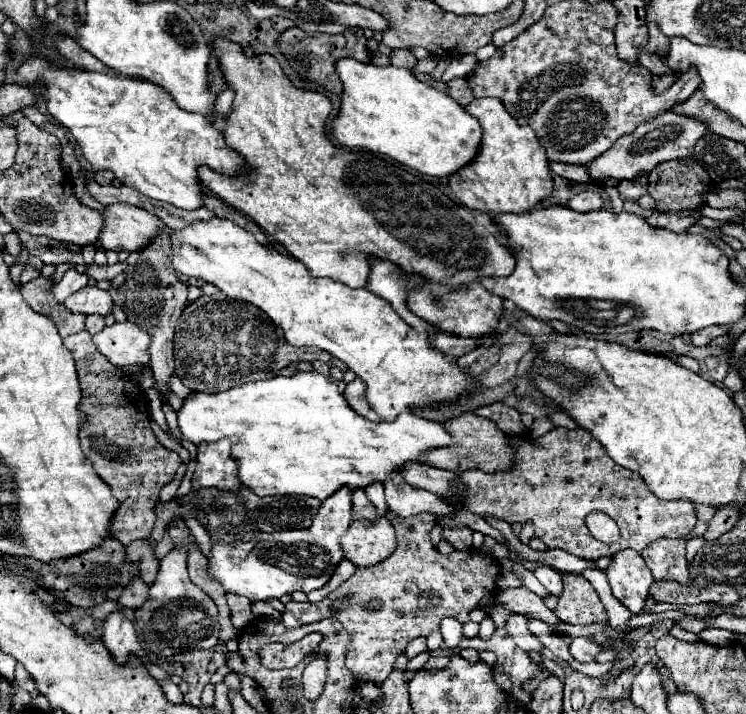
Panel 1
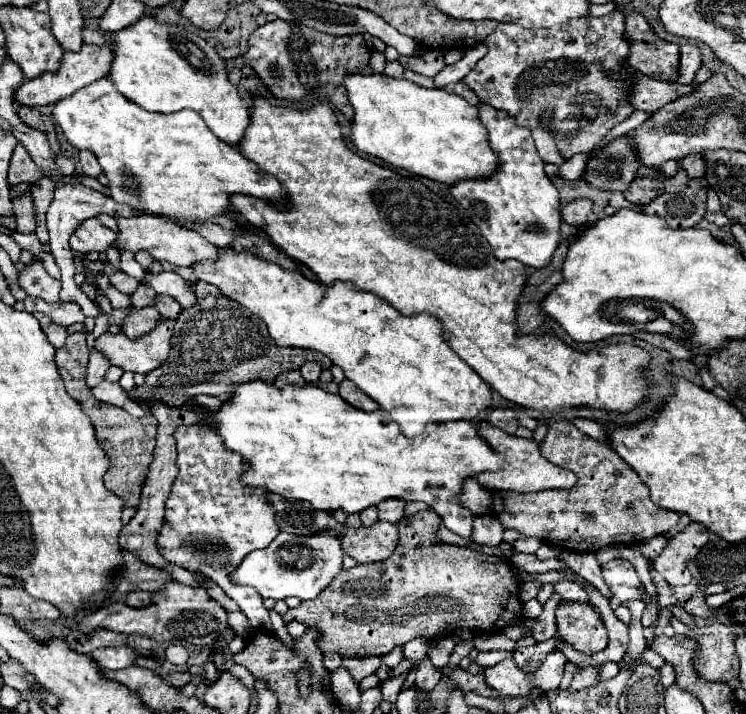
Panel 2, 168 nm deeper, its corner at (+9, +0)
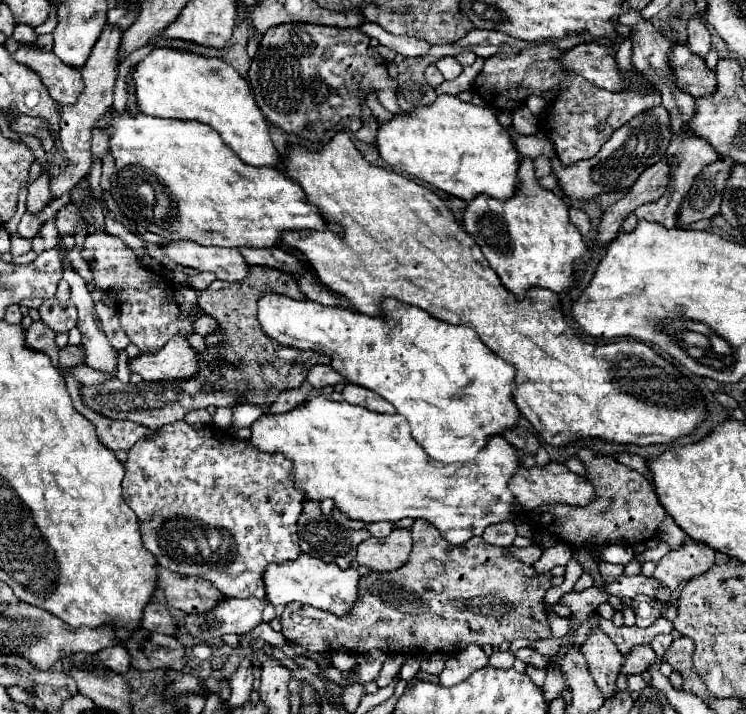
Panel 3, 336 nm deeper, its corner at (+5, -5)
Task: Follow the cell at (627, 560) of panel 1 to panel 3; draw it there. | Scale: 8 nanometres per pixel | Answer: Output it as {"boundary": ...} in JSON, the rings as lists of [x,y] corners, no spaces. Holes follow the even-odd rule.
{"boundary":[[[599,561],[599,575],[603,581],[613,581],[615,577],[619,577],[623,573],[623,565],[613,565],[613,563],[605,563],[605,561]]]}

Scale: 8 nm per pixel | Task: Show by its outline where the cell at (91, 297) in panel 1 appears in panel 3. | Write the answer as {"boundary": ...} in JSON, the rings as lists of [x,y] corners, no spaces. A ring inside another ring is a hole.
{"boundary":[[[55,297],[45,299],[39,313],[41,321],[55,333],[67,333],[77,325],[77,309],[71,301],[59,301]]]}

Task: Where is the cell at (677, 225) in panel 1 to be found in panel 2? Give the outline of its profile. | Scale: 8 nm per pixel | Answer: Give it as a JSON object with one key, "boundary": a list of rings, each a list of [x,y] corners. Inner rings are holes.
{"boundary":[[[691,180],[679,194],[661,194],[651,204],[643,206],[643,214],[661,216],[669,228],[691,228],[703,220],[707,194],[701,190],[701,182]]]}

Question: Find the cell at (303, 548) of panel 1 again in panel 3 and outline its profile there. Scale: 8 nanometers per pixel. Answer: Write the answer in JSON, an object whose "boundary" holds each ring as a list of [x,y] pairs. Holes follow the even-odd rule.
{"boundary":[[[301,553],[295,561],[289,561],[283,565],[269,565],[265,571],[265,589],[267,589],[269,603],[275,607],[277,605],[285,607],[291,601],[299,601],[299,603],[307,603],[311,607],[335,613],[339,617],[345,617],[359,599],[359,591],[357,591],[359,579],[361,575],[353,567],[343,571],[335,563],[325,563],[317,557]]]}

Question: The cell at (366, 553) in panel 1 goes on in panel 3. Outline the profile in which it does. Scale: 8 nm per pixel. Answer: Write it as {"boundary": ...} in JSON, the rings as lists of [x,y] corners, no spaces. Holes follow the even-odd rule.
{"boundary":[[[395,529],[385,539],[369,537],[357,549],[355,561],[373,571],[395,571],[401,569],[411,553],[413,539],[409,529]]]}

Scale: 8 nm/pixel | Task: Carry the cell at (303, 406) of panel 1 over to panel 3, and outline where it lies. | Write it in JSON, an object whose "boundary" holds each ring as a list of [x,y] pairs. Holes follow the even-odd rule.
{"boundary":[[[325,395],[313,397],[309,403],[281,415],[263,415],[253,425],[251,443],[261,451],[283,453],[293,461],[293,479],[299,489],[305,491],[307,499],[333,499],[335,507],[351,519],[373,523],[391,521],[397,523],[403,517],[425,519],[433,523],[441,537],[451,545],[463,545],[473,535],[483,535],[487,525],[511,521],[519,513],[519,503],[507,489],[507,481],[515,475],[521,465],[519,451],[509,445],[503,437],[491,437],[487,447],[477,455],[477,461],[469,465],[443,465],[433,461],[419,443],[411,437],[411,429],[401,415],[383,415],[367,411],[351,403],[335,403]]]}

